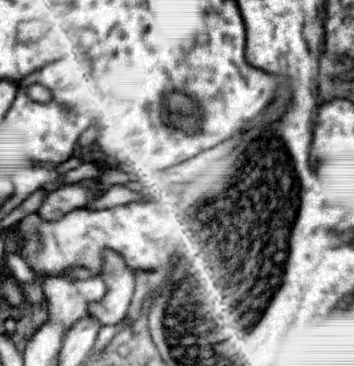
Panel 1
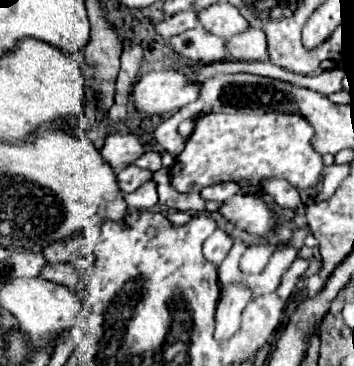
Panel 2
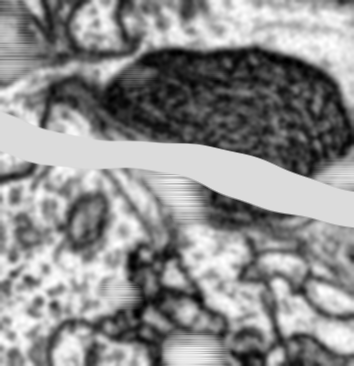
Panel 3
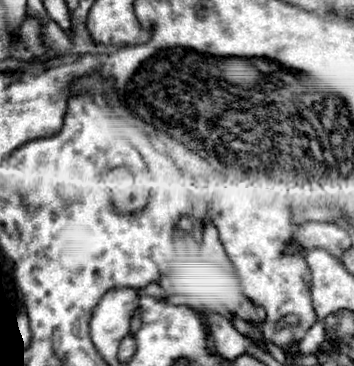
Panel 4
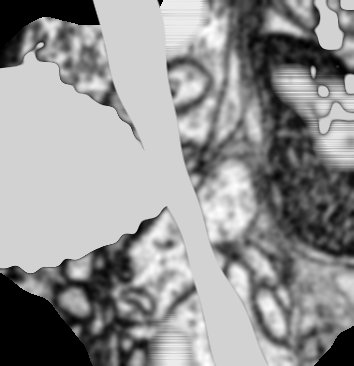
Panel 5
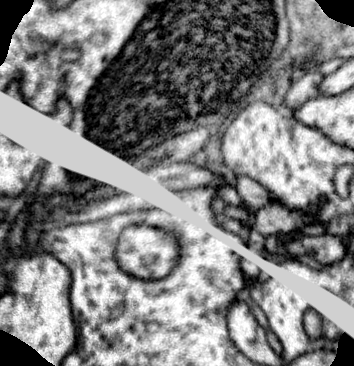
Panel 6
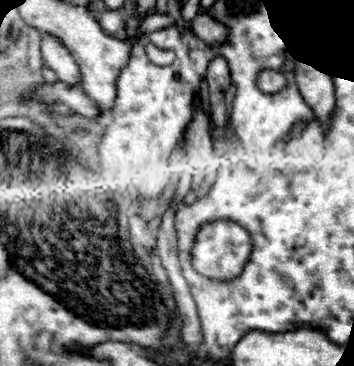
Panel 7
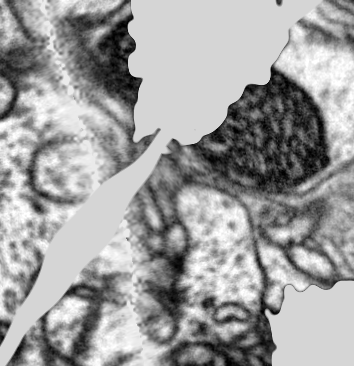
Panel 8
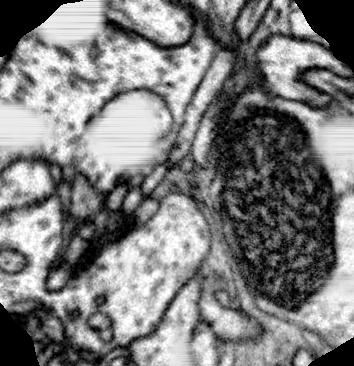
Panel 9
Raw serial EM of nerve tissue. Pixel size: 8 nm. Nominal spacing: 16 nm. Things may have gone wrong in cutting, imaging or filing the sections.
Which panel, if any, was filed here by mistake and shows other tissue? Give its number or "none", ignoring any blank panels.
2

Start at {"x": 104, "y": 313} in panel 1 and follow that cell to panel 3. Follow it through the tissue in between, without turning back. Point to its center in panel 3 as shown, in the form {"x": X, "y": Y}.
{"x": 292, "y": 265}

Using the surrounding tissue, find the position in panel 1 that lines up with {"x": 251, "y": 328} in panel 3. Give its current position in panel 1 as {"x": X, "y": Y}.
{"x": 45, "y": 245}

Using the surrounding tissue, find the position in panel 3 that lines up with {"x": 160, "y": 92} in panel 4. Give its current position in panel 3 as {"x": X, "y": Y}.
{"x": 147, "y": 96}

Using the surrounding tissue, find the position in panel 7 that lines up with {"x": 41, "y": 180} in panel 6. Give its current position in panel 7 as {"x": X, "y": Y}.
{"x": 155, "y": 351}

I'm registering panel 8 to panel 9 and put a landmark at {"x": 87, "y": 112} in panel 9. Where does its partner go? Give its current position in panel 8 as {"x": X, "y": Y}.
{"x": 27, "y": 203}

